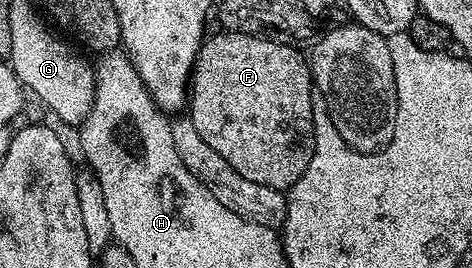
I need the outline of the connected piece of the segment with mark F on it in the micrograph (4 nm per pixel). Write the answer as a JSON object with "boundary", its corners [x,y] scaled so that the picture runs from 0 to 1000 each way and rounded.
{"boundary":[[[502,116],[464,123],[466,131],[443,127],[432,157],[424,164],[424,190],[415,201],[415,239],[407,246],[407,291],[403,299],[403,336],[394,388],[396,425],[403,433],[411,481],[419,481],[419,511],[462,571],[462,586],[472,586],[477,601],[487,601],[521,675],[547,675],[547,690],[572,690],[572,705],[589,705],[608,716],[648,646],[648,616],[665,604],[661,549],[665,541],[665,481],[672,463],[661,448],[661,354],[665,369],[665,313],[661,302],[661,257],[650,216],[644,220],[633,187],[614,168],[585,160],[578,146],[564,146],[557,131],[515,131]]]}

